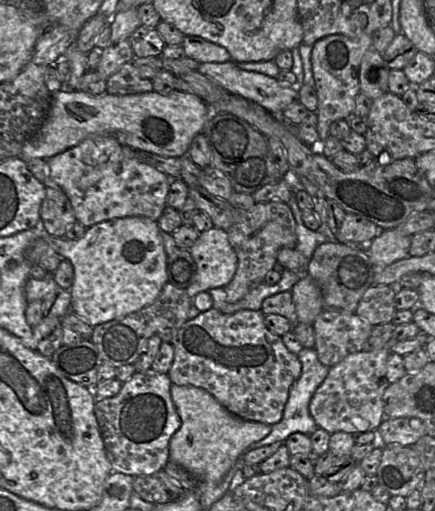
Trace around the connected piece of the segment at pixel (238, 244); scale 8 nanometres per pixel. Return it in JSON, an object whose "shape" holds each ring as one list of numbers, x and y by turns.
{"shape":[[281,201,255,203,248,210,236,210,235,221,226,232,229,243,238,258,236,273,224,288,228,303,238,302,263,283,268,272,278,265,279,251,282,248,296,248,298,243,294,214,289,204]]}

